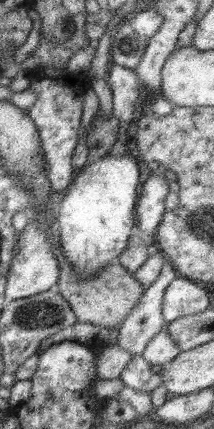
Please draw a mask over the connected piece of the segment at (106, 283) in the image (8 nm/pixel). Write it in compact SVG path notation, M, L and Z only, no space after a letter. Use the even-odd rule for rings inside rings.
M54 225L50 226L47 234L53 244L51 247L53 256L59 260L59 278L56 284L59 287L59 294L69 303L75 320L99 324L101 327L115 327L117 323L121 326L121 321L139 301L143 287L133 278L132 273L127 272L127 269L116 261L107 263L105 267L101 267L89 277L77 277L73 265L65 259L65 253L61 250L61 243L59 243Z

